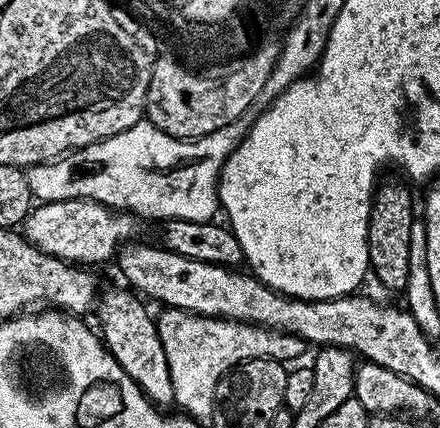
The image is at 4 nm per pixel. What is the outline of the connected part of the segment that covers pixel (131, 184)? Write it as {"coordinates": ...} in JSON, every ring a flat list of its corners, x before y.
{"coordinates":[[248,115,241,116,233,123,201,136,198,140,175,140,171,134,163,134,148,118,142,118,135,126,123,130,106,140,88,144,86,148,77,149,76,159,81,159,81,168,69,168,68,159,58,158,47,164,34,164,28,169,29,185,34,197,51,200,93,200,110,210,121,214,142,216,145,220,186,220,203,222,219,212,217,182,222,166,230,152,237,148,245,137,251,123]]}

